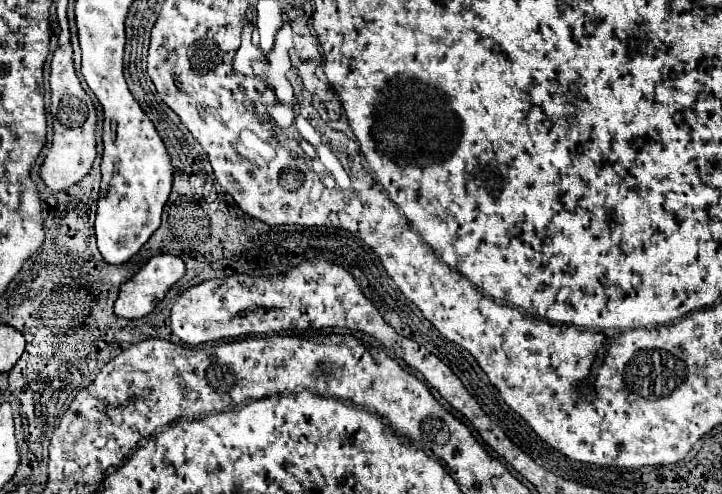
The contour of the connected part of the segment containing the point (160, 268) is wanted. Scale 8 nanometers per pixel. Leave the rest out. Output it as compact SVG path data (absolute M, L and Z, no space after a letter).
M157 254L153 256L131 280L121 284L119 298L115 302L115 314L121 318L143 318L155 310L155 306L163 300L167 290L185 274L185 262L173 254Z

